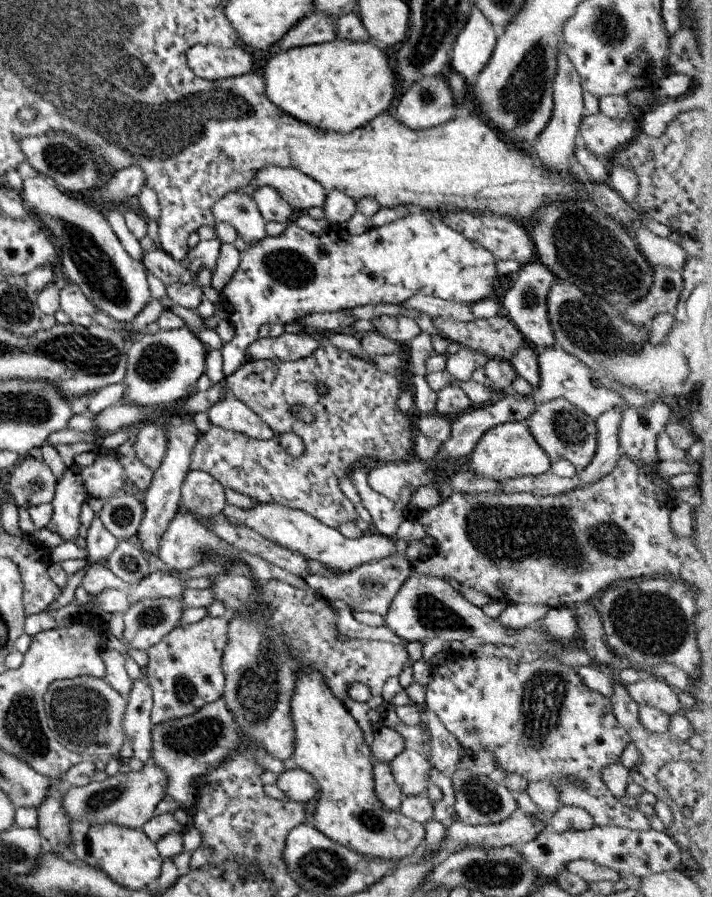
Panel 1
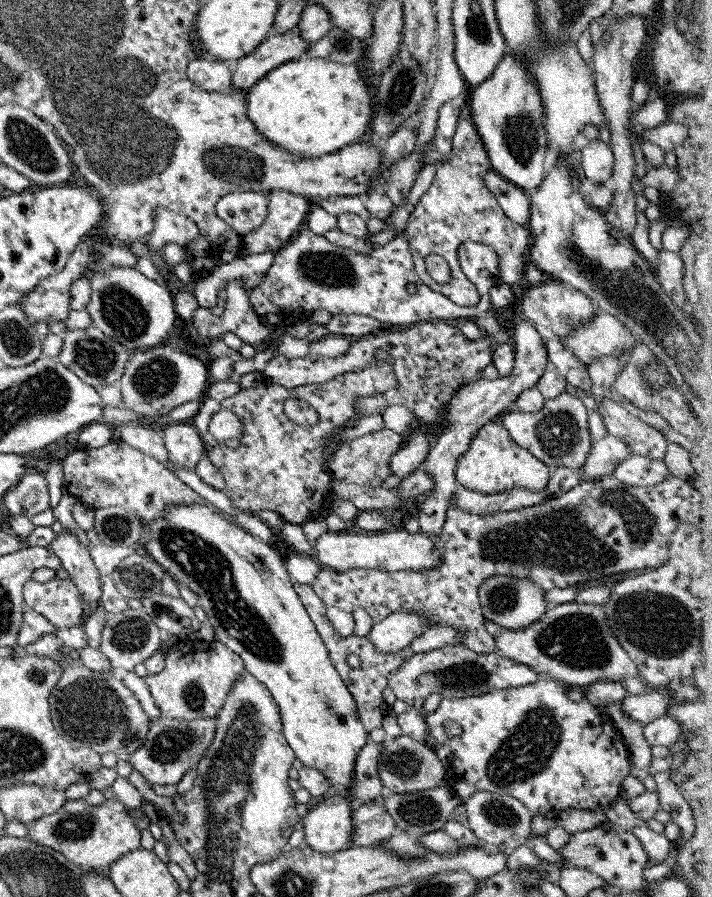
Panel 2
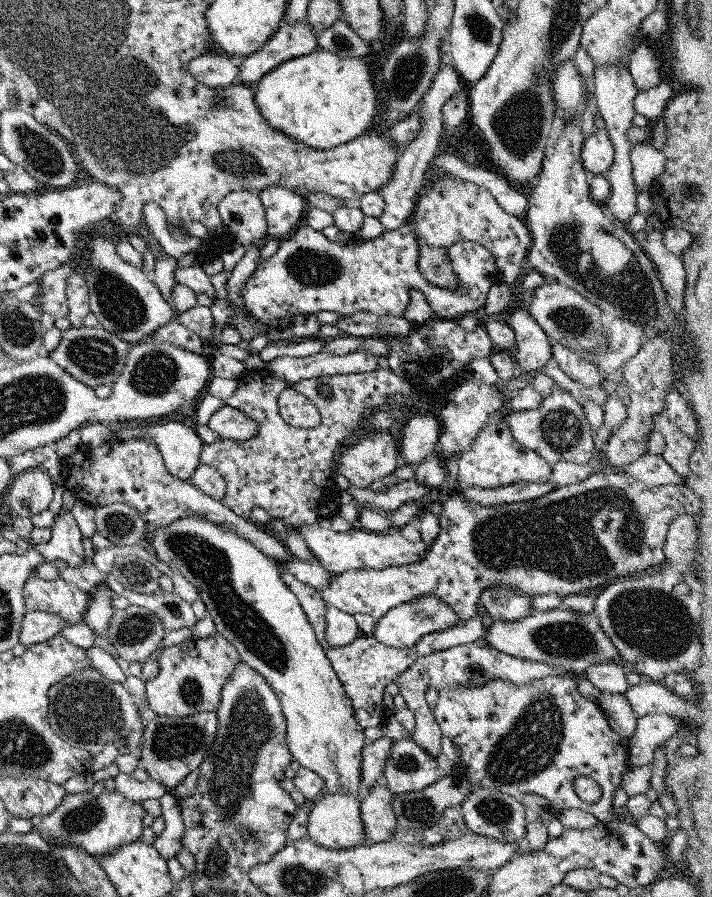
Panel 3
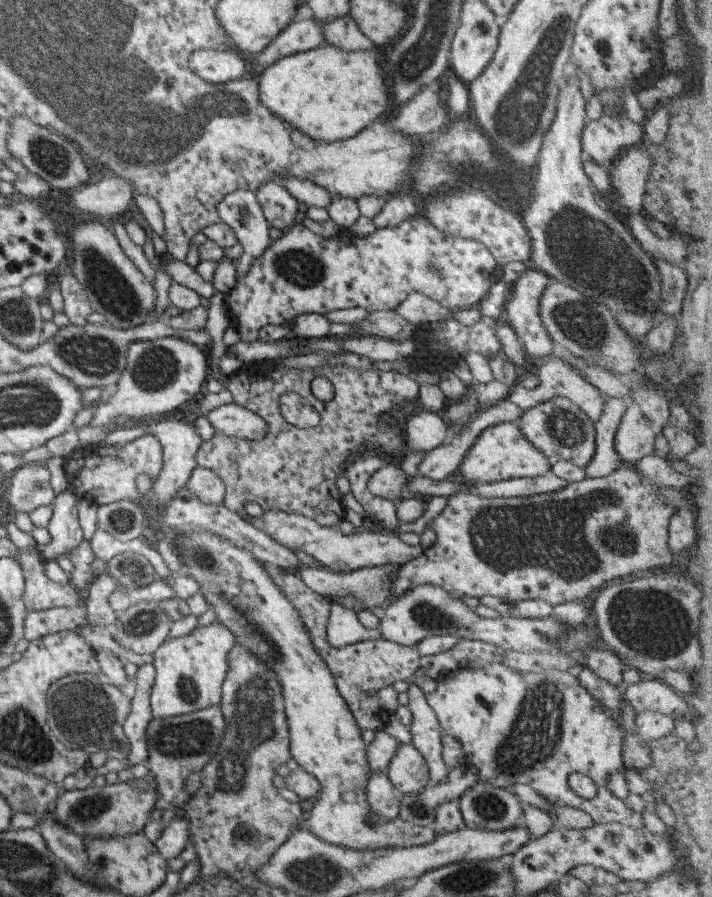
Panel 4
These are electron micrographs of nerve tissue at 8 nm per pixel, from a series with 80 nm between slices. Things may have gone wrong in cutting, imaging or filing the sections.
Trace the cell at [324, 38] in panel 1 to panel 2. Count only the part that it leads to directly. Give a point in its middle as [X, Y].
[278, 48]

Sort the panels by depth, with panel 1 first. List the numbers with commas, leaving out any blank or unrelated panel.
1, 4, 3, 2

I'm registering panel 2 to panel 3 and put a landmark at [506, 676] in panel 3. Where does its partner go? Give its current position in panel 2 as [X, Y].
[506, 676]

